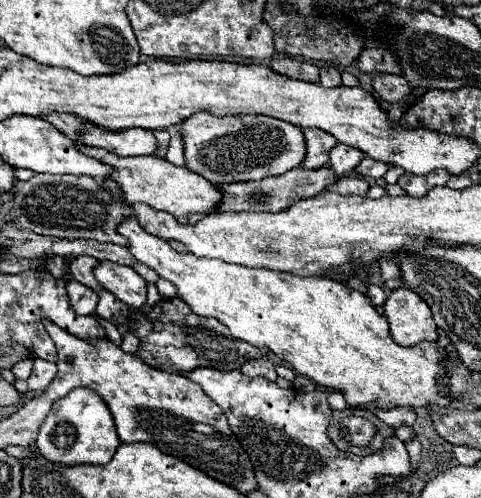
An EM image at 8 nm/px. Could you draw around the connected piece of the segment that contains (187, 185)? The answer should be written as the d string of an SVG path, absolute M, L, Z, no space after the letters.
M75 144L75 146L77 146L79 152L91 156L91 158L103 162L103 164L113 166L113 172L111 172L109 178L119 184L121 198L125 202L143 202L143 204L149 204L155 210L169 212L175 218L187 218L195 212L213 212L219 204L219 190L209 180L191 172L185 166L175 166L175 164L163 160L163 158L157 158L157 156L121 158L121 156L115 156L107 150L93 148L93 146L87 146L87 144Z

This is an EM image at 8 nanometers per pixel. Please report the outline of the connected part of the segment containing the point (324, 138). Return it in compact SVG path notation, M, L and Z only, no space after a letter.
M305 128L303 130L307 140L307 156L303 160L303 168L321 168L329 162L329 150L337 144L337 140L317 128Z

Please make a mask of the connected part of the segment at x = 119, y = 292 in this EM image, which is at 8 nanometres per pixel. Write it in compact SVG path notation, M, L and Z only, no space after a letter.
M105 260L95 268L95 278L105 290L115 294L117 300L129 304L131 308L141 308L145 304L147 282L133 268Z

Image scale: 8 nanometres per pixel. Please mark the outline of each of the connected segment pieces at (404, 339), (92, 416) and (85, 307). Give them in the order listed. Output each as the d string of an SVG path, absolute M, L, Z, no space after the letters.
M397 288L383 304L393 340L399 346L413 346L423 340L437 340L437 326L431 308L409 288Z
M75 388L51 406L49 414L45 416L45 422L39 426L39 436L35 444L47 460L73 466L107 464L119 448L121 440L117 436L113 416L103 398L89 388Z
M69 280L67 282L67 294L69 294L69 304L71 304L71 308L77 314L87 316L87 314L93 314L95 312L97 296L93 294L91 288L85 288L77 280Z

